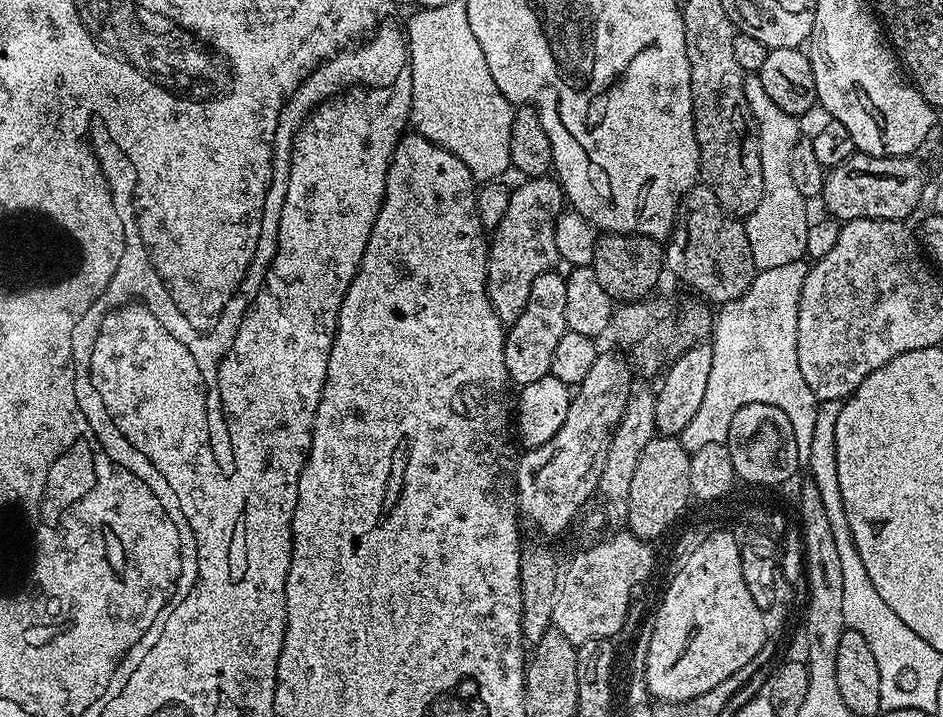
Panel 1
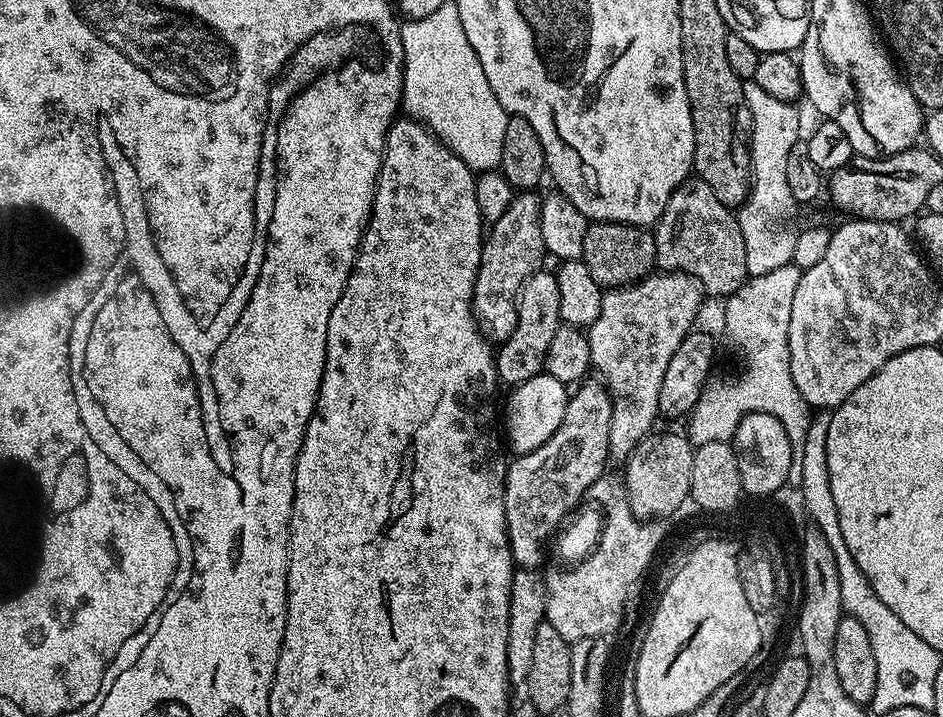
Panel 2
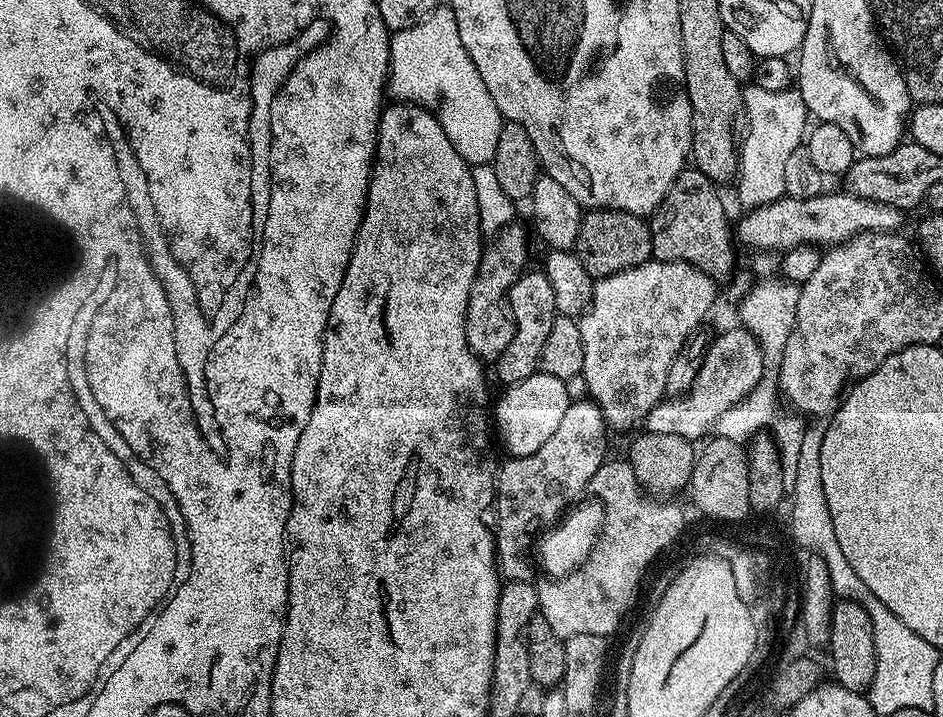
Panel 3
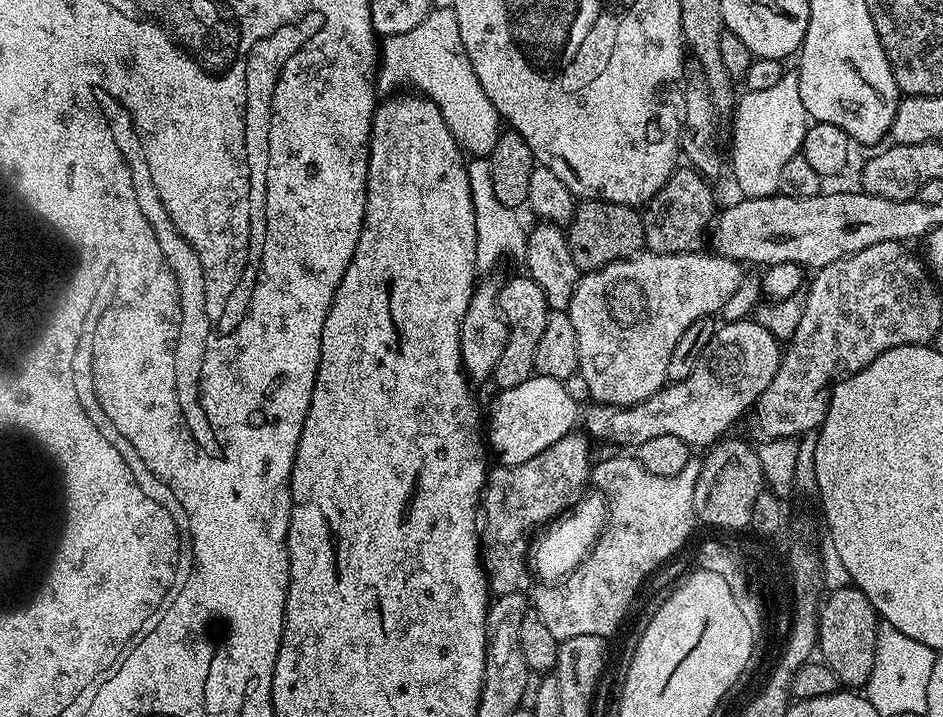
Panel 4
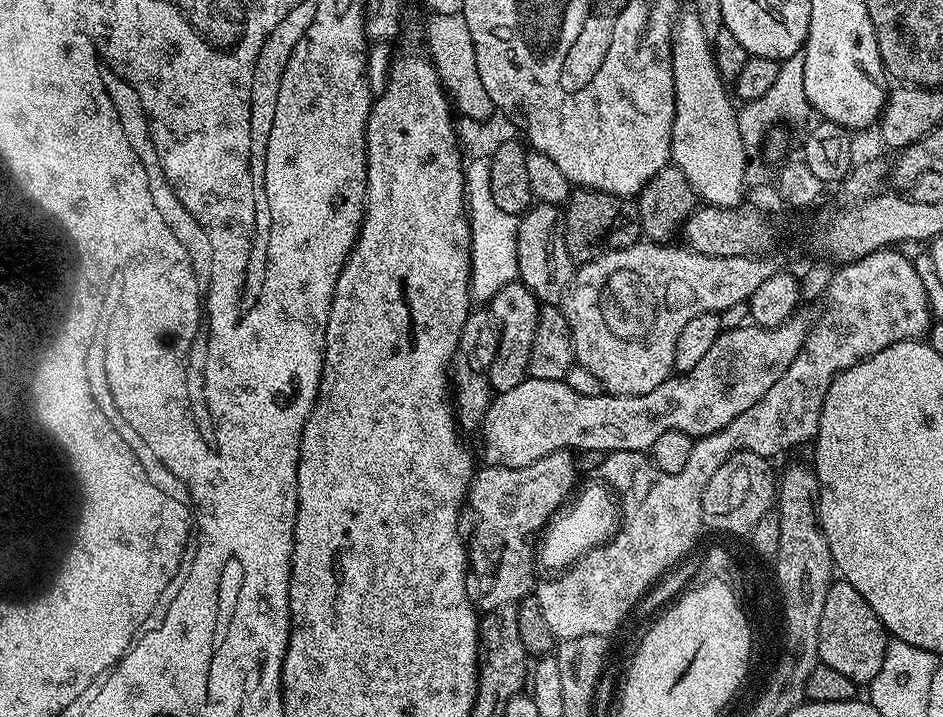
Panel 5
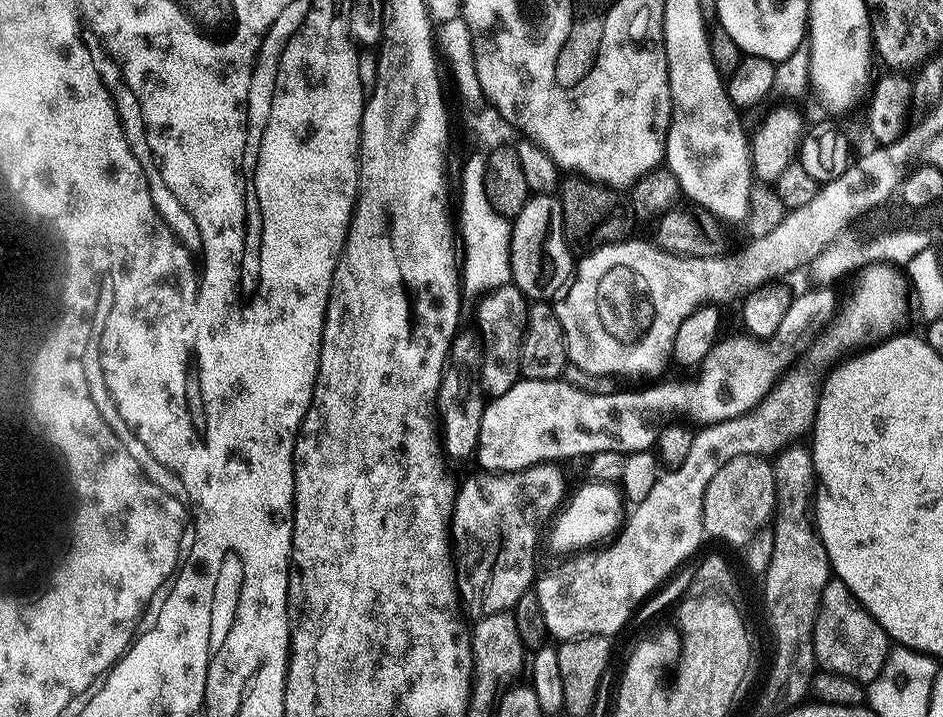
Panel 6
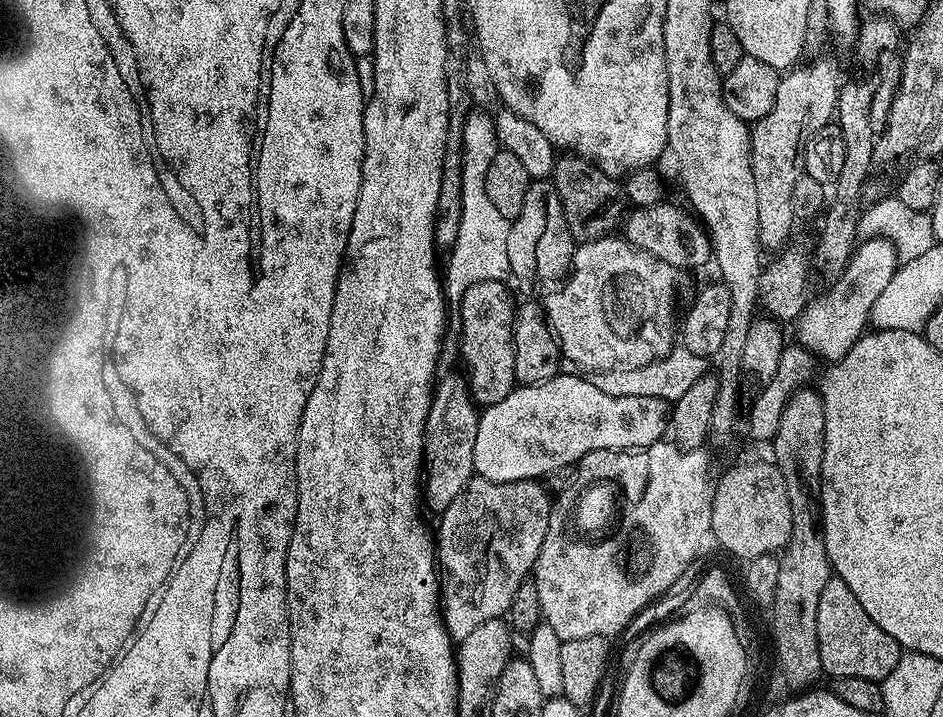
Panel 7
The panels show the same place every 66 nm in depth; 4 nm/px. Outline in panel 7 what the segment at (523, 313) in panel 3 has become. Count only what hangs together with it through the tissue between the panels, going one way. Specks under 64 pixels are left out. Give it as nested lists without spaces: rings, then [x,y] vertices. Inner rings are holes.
[[[503,280],[482,281],[470,286],[462,294],[458,305],[460,311],[460,346],[459,359],[468,367],[466,379],[468,389],[477,405],[487,406],[502,402],[506,394],[517,387],[514,374],[514,318],[518,307],[517,301],[512,301],[512,292]]]

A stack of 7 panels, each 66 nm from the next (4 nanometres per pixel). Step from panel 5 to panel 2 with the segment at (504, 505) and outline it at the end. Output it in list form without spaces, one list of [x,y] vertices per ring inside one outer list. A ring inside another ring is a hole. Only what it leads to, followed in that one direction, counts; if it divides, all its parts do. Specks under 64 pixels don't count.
[[[581,383],[578,394],[567,398],[558,430],[554,430],[554,434],[550,434],[538,450],[517,455],[516,460],[509,463],[504,483],[508,545],[513,561],[521,569],[539,569],[544,560],[540,553],[544,548],[544,539],[565,523],[564,515],[584,495],[589,495],[598,477],[605,475],[604,463],[610,460],[606,445],[612,397],[603,383],[588,383]]]

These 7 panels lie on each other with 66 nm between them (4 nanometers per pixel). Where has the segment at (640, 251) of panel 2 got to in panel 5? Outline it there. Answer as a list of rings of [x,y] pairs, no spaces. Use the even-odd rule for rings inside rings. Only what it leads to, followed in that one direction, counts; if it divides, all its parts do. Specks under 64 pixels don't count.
[[[577,187],[568,198],[568,203],[562,208],[562,223],[564,225],[564,241],[570,258],[577,265],[589,264],[601,252],[613,252],[616,248],[629,248],[631,244],[641,239],[640,209],[631,199],[615,196],[609,192],[596,192],[592,188]]]

